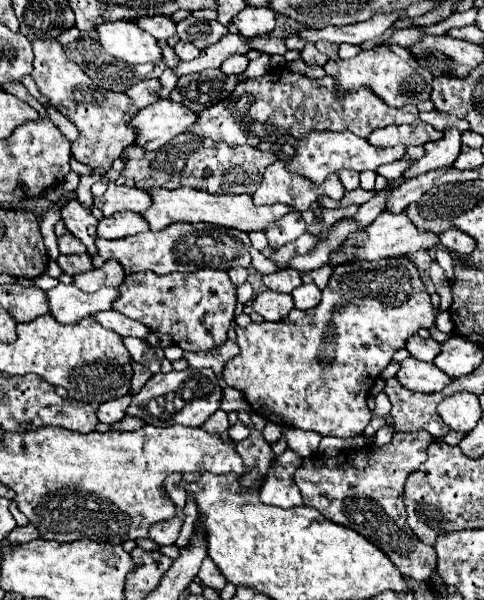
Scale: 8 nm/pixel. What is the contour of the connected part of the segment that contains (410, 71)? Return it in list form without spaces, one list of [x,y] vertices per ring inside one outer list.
[[[379,46],[371,50],[361,50],[355,58],[327,62],[325,72],[337,80],[339,96],[343,92],[355,92],[357,88],[369,88],[391,108],[403,108],[407,104],[419,104],[429,100],[433,76],[417,64],[409,50],[403,46]]]

